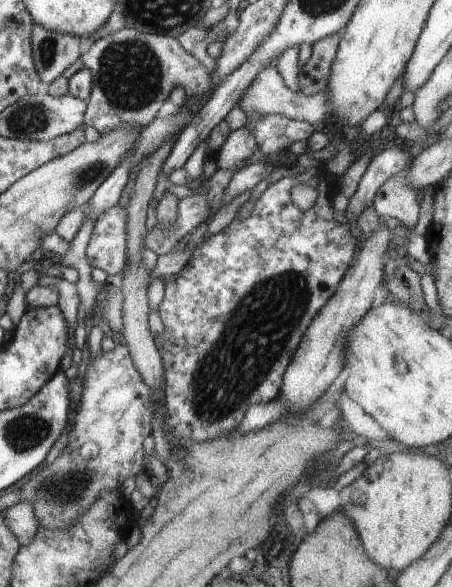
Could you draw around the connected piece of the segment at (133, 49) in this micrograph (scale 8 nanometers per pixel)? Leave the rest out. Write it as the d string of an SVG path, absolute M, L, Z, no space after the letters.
M125 27L105 38L99 38L85 54L81 54L80 59L91 72L93 80L83 123L87 127L95 128L100 135L109 134L109 130L115 130L117 126L129 126L129 128L148 126L177 86L184 88L185 93L189 95L191 120L193 120L193 116L201 112L201 108L209 102L210 94L214 92L211 76L205 66L195 56L186 52L177 39L166 35L141 33Z

